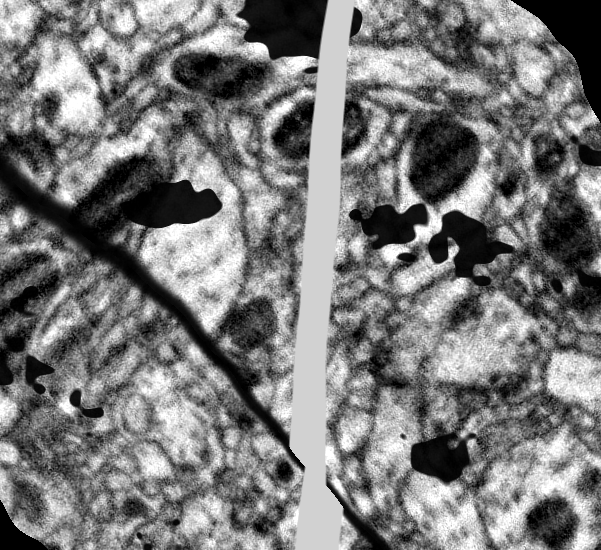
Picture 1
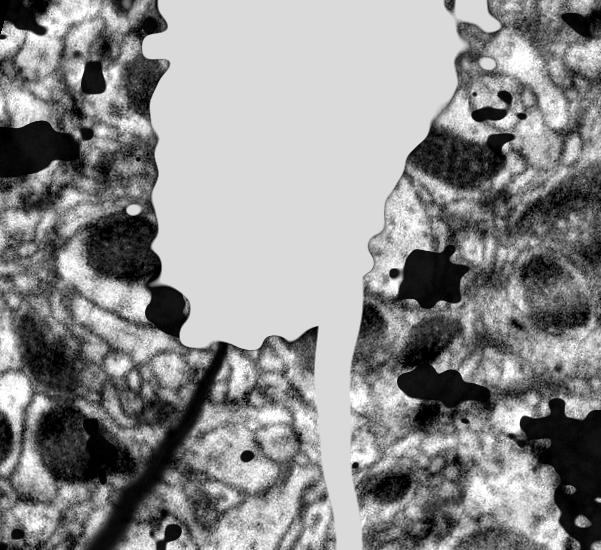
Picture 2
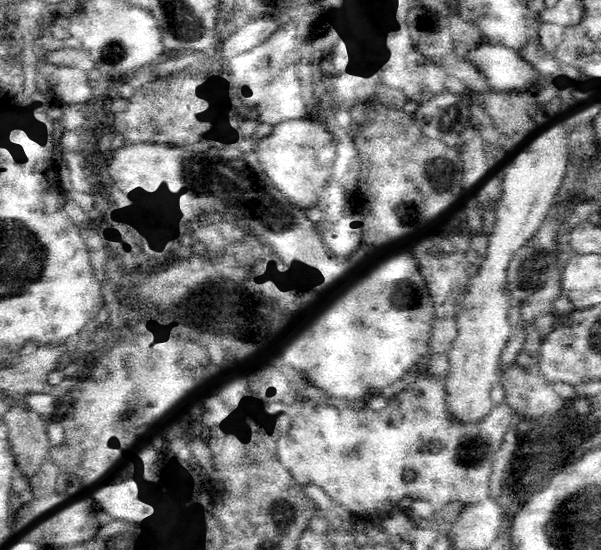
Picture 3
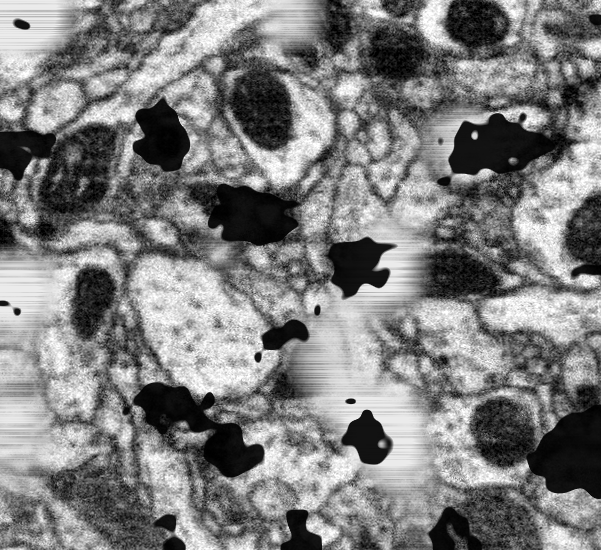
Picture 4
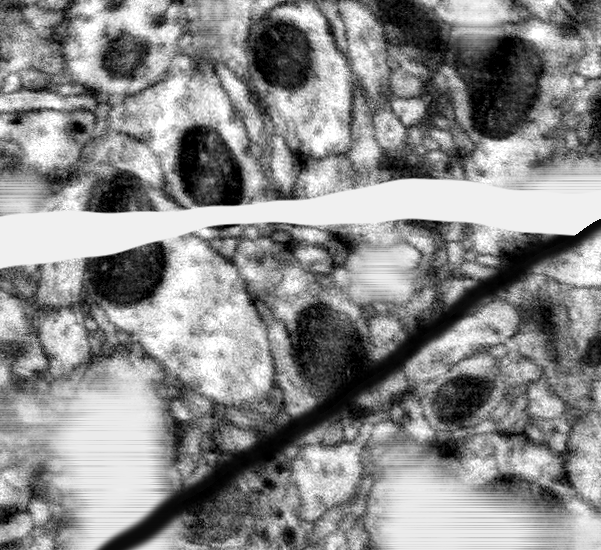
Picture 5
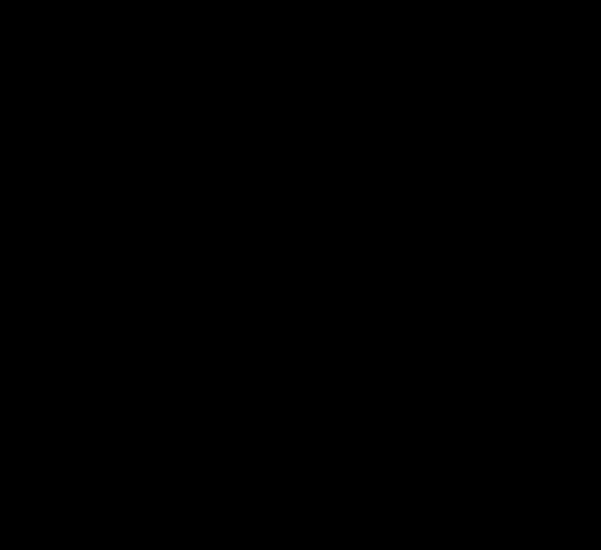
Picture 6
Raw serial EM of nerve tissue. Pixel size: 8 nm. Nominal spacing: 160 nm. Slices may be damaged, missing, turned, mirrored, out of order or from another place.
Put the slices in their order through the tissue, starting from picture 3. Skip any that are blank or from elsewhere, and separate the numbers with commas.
3, 4, 1, 2, 5

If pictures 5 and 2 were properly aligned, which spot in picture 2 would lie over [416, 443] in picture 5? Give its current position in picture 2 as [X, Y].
[434, 471]

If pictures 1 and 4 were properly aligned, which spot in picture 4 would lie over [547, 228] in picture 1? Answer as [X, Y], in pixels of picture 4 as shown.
[372, 63]

